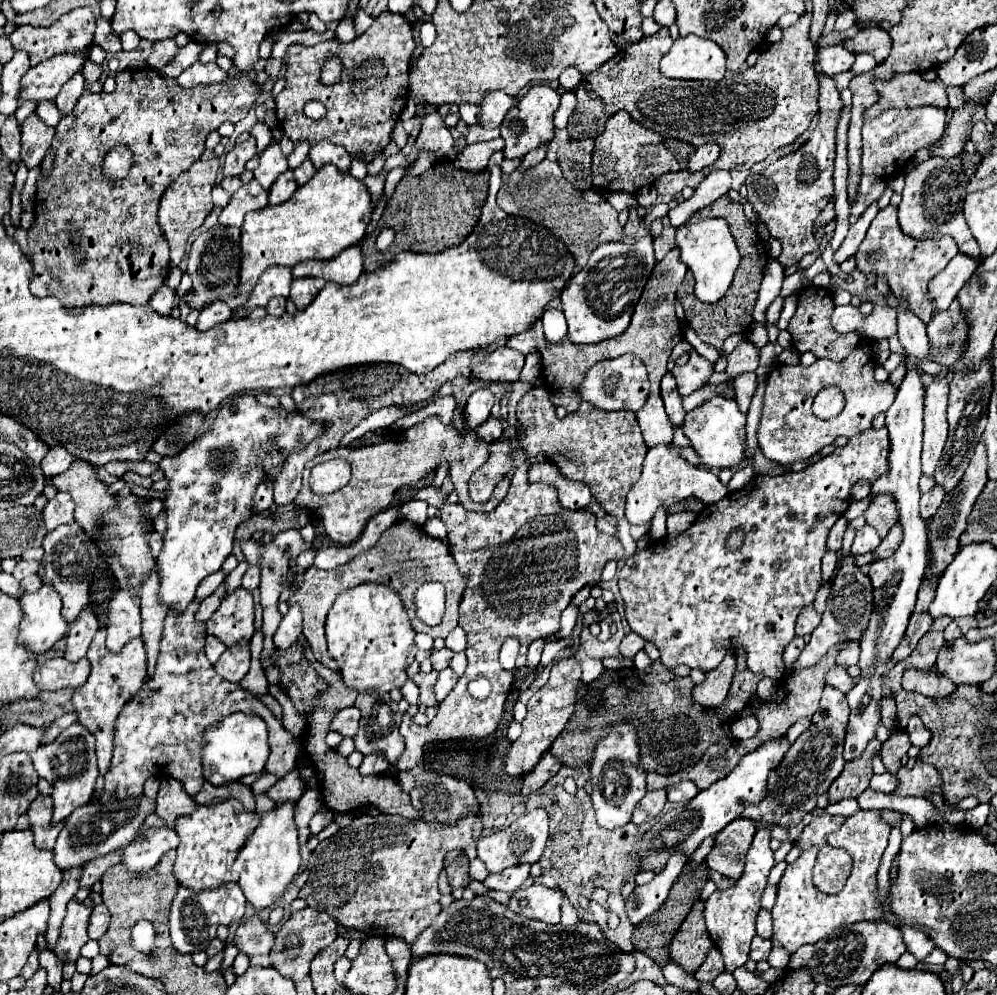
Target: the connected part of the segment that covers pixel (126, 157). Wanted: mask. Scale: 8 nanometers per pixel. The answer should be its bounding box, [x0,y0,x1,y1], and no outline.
[104,146,132,180]

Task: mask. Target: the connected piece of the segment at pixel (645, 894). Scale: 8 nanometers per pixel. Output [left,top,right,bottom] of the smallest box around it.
[626,852,688,926]

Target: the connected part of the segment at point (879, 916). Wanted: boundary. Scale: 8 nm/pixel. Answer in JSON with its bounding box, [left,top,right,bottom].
[772,810,890,954]

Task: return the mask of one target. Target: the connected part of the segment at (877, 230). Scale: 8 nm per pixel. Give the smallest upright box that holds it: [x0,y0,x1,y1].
[856,206,958,326]

